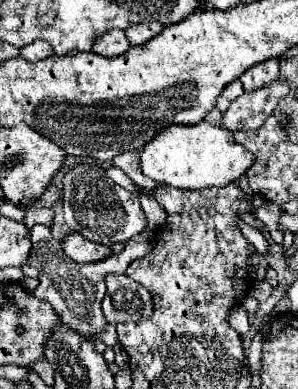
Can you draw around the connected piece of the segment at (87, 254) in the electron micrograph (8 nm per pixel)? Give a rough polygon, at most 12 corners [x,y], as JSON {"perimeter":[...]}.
{"perimeter":[[63,236],[61,248],[81,264],[103,260],[111,250],[83,238]]}

